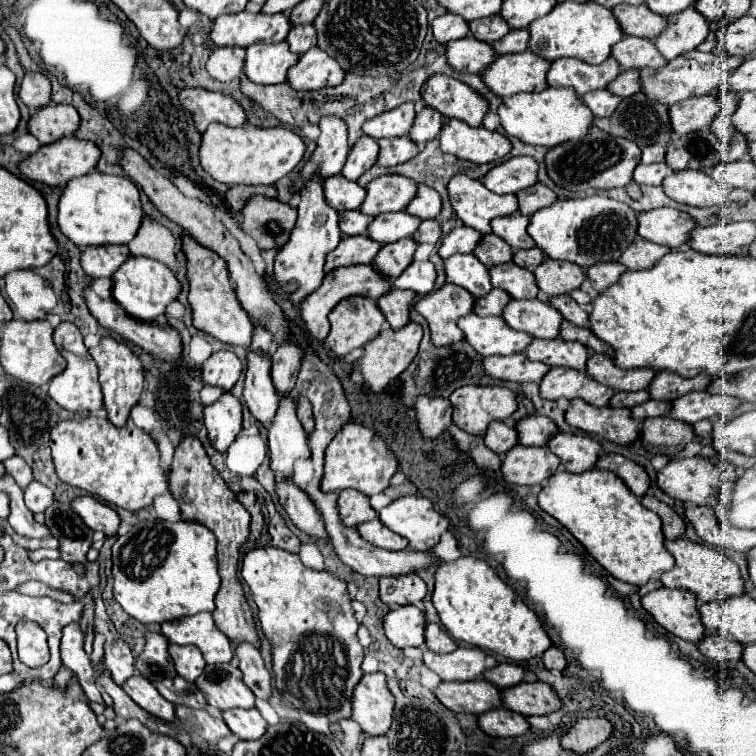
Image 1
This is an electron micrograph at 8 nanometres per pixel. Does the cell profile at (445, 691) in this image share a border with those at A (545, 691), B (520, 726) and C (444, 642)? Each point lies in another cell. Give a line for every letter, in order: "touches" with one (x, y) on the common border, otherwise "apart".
A: touches (499, 698)
B: touches (488, 710)
C: apart

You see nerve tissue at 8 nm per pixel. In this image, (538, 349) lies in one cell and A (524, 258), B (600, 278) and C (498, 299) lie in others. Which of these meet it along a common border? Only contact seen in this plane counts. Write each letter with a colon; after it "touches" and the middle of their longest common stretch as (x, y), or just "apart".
A: apart
B: apart
C: apart

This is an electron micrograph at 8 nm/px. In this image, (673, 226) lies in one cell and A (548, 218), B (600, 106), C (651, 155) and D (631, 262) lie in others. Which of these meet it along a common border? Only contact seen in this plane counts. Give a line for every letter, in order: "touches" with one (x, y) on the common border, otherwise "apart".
A: touches (637, 226)
B: apart
C: apart
D: touches (655, 242)

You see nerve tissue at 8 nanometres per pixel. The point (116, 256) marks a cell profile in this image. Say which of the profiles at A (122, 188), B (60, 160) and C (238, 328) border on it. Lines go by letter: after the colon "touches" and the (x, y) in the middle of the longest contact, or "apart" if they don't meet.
A: touches (103, 244)
B: apart
C: apart

